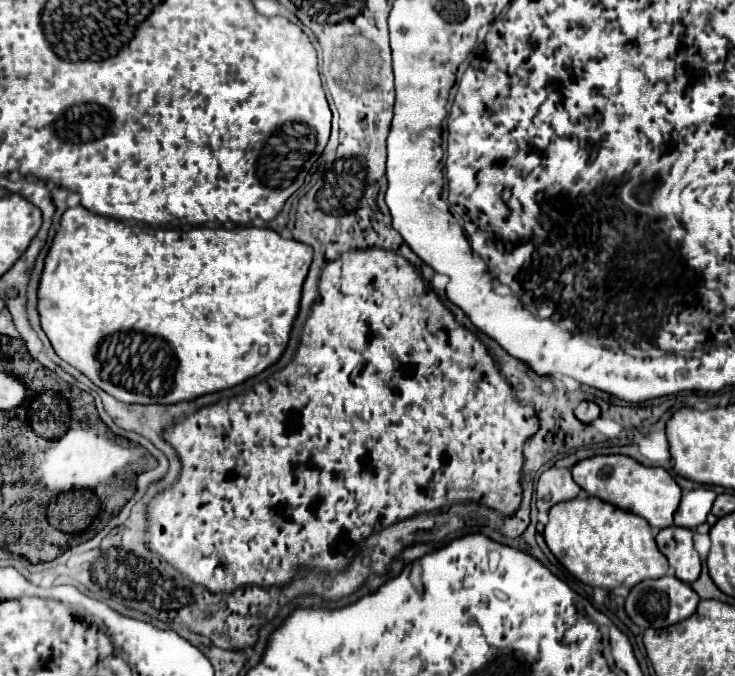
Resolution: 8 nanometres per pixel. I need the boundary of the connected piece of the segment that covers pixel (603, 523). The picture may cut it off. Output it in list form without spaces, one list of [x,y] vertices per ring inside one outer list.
[[[594,496],[554,504],[544,538],[558,562],[580,582],[590,586],[606,590],[620,586],[632,588],[642,580],[662,578],[668,572],[668,560],[658,550],[650,524],[642,516],[610,506]]]

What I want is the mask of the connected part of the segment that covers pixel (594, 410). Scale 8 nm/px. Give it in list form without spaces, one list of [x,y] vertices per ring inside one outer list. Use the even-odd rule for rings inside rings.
[[[584,400],[584,402],[578,404],[578,408],[574,410],[574,414],[576,414],[576,418],[578,418],[580,422],[590,424],[592,420],[596,420],[596,418],[600,416],[600,408],[598,408],[596,402],[588,402],[588,400]]]

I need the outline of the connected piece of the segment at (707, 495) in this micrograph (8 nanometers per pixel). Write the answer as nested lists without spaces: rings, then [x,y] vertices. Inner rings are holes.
[[[706,488],[690,490],[688,494],[682,496],[678,512],[674,514],[674,524],[694,530],[698,524],[706,520],[714,498],[716,498],[714,490],[706,490]]]

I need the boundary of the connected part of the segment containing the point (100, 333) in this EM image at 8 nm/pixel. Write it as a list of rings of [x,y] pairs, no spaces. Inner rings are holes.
[[[76,206],[76,208],[68,208],[62,214],[60,230],[56,232],[46,256],[44,272],[40,278],[40,290],[38,290],[40,322],[56,354],[64,362],[86,374],[98,388],[102,388],[116,400],[134,402],[134,404],[176,404],[184,400],[194,400],[204,394],[234,388],[246,382],[248,378],[258,376],[274,362],[278,362],[278,358],[286,350],[290,332],[294,328],[294,320],[298,316],[302,284],[308,276],[310,264],[312,264],[312,248],[308,244],[302,244],[298,240],[286,240],[272,228],[254,228],[254,226],[244,226],[236,230],[192,228],[186,232],[151,226],[136,228],[126,222],[92,214],[90,210]]]

